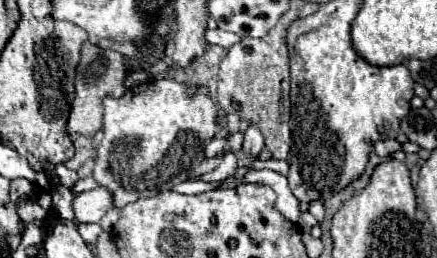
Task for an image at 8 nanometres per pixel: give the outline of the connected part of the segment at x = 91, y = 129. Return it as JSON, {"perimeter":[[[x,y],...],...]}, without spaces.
{"perimeter":[[[89,41],[83,45],[81,51],[81,61],[77,67],[77,77],[75,77],[75,101],[71,107],[69,123],[67,129],[69,133],[81,133],[81,135],[95,135],[101,129],[103,121],[103,97],[105,95],[123,95],[125,85],[123,79],[127,75],[125,61],[117,51],[105,51],[97,45],[91,45]]]}

